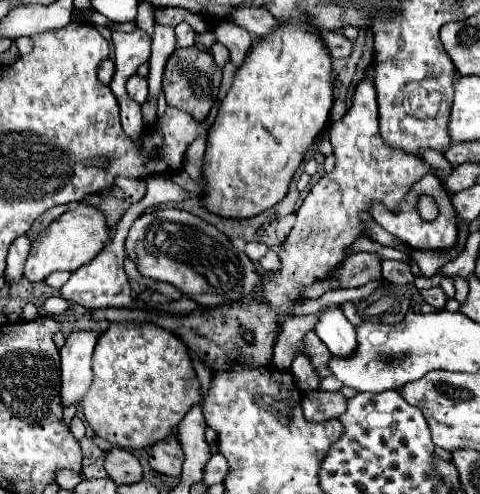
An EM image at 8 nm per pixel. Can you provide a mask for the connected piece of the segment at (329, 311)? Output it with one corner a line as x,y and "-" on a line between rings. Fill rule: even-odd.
334,304
320,308
314,332
334,356
348,356
348,352
356,348
356,330

